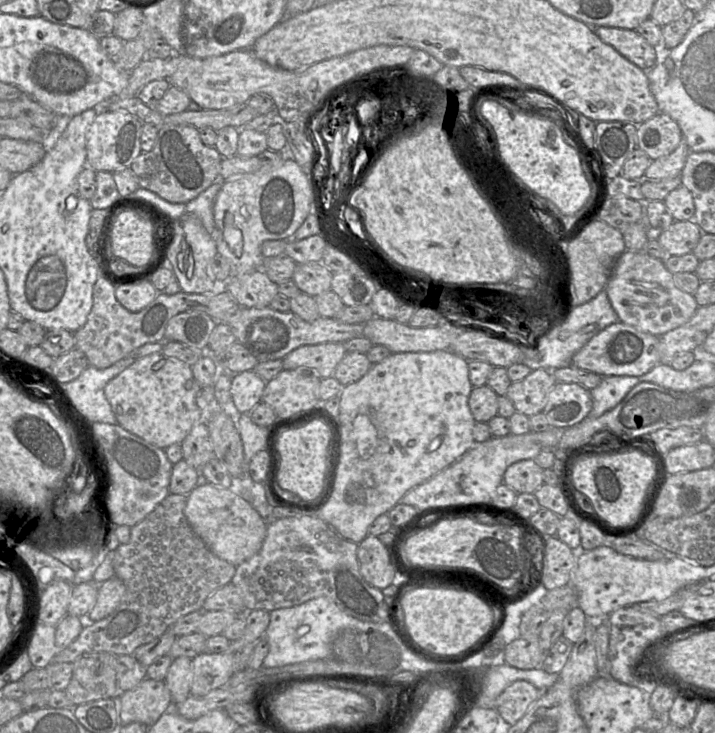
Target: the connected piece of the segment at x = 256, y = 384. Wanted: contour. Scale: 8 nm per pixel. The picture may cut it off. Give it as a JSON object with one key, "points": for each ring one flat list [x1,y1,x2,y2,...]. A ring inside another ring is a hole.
{"points":[[253,370,232,374,231,397,240,413,250,414,261,402,266,383]]}

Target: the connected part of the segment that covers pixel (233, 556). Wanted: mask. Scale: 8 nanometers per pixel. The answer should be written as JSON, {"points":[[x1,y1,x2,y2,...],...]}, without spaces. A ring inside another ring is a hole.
{"points":[[210,483,196,486,188,495,184,508,185,518,194,533,217,557,239,566,254,556,262,547,267,522,235,489,222,488]]}

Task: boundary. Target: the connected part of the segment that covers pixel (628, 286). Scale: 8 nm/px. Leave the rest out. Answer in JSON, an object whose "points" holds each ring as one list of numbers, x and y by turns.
{"points":[[644,249,625,250,618,257,605,290,619,321,655,336,683,325,698,308,693,294,675,286,673,274,664,262,652,257]]}

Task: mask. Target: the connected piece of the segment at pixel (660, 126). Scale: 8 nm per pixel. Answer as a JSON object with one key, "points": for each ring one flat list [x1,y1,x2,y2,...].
{"points":[[659,112,637,126,637,147,651,160,671,154,681,139,681,128,665,113]]}

